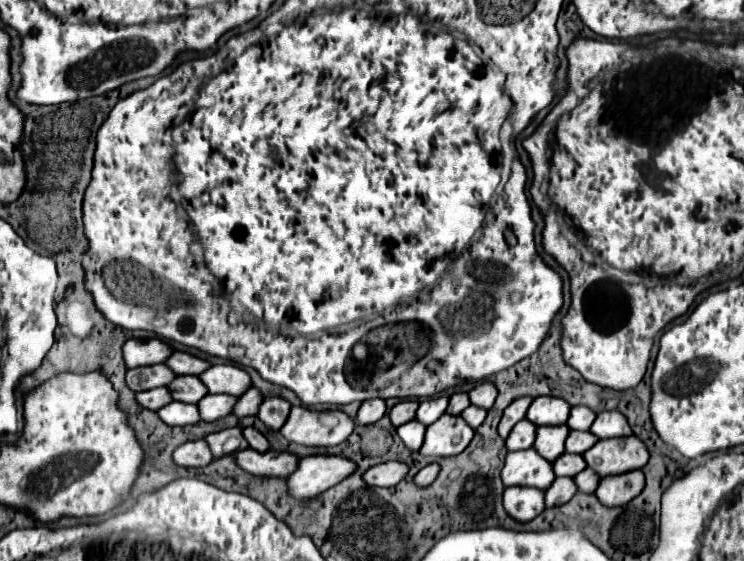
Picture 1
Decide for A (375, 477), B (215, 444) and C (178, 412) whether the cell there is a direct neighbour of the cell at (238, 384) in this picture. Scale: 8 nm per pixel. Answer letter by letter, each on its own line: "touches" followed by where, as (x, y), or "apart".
A: apart
B: apart
C: apart

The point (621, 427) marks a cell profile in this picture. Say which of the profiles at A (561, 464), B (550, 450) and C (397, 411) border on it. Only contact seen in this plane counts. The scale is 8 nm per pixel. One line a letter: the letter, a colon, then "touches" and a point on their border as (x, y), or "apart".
A: apart
B: apart
C: apart

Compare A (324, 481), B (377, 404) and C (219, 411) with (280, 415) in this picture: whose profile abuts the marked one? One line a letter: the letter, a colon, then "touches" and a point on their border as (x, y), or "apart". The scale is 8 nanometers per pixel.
A: apart
B: apart
C: apart

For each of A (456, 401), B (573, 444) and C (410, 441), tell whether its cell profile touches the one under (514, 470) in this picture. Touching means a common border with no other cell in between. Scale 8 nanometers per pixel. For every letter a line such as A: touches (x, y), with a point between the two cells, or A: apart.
A: apart
B: apart
C: apart

